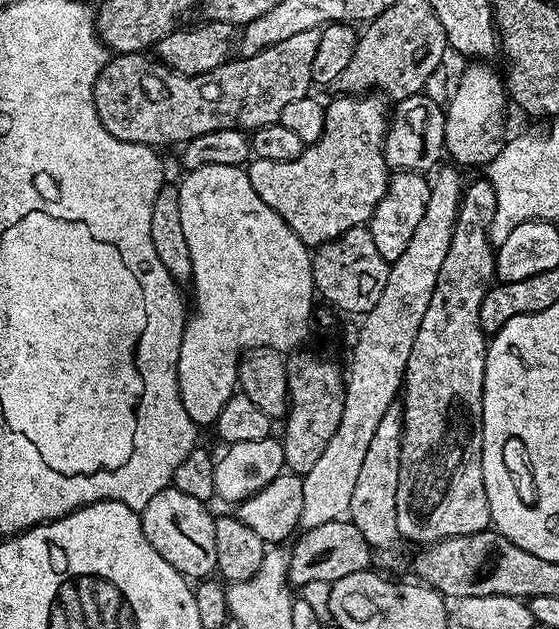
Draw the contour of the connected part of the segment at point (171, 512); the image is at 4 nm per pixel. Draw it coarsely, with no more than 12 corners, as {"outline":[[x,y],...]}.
{"outline":[[169,485],[140,512],[146,541],[192,581],[216,571],[209,504]]}

